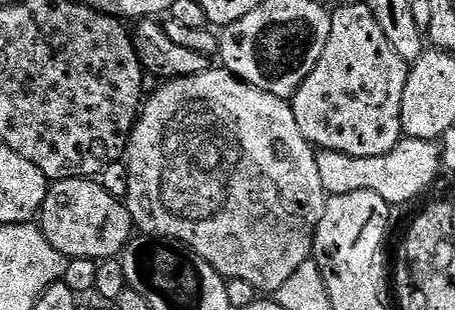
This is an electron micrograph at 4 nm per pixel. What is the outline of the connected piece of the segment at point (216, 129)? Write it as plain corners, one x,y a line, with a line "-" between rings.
212,66
207,72
192,74
188,78
168,80
158,87
162,88
156,89
151,96
149,93
148,99
141,105
134,127
130,130
130,138
124,153
124,165
126,164
124,203
130,209
135,229
142,234
185,244
200,258
204,258
204,262
213,266
223,278
243,279
259,293
276,294
280,286
284,286
284,282
288,282
288,278
306,260
311,259
314,235
328,199
328,194
320,182
315,149
306,141
304,134
300,134
300,126
296,126
296,114
291,101
281,100
276,98
276,94
268,94
264,90
253,88
221,66

